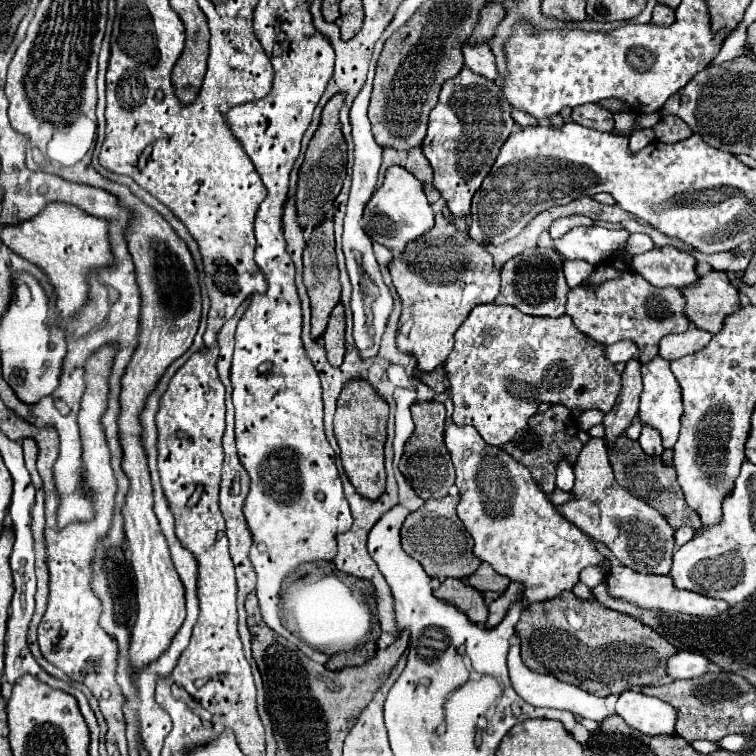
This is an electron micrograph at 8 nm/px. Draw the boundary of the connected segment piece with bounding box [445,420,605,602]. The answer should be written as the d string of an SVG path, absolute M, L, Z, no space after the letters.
M449 420L445 444L457 472L457 516L475 542L473 554L497 574L521 582L523 600L541 602L571 590L583 568L605 562L597 544L557 512L529 470L501 448L485 444L473 426L455 426Z

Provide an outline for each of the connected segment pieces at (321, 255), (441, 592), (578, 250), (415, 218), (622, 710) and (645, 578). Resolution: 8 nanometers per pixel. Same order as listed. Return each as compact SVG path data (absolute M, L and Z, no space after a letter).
M327 220L321 228L315 228L311 242L303 250L303 284L307 288L311 300L311 336L319 340L327 328L327 320L331 310L339 304L341 284L339 284L339 270L335 262L335 240L333 240L333 222Z
M457 578L445 580L433 592L433 596L437 596L439 600L443 600L447 604L453 604L461 612L465 612L473 624L485 624L485 620L487 620L489 610L483 602L481 592L477 592L475 588L469 588L463 580L457 580Z
M581 226L581 228L569 230L567 234L563 234L557 240L552 239L548 230L545 230L539 237L538 246L553 248L567 260L585 260L585 262L589 262L593 266L601 266L609 258L609 254L613 254L619 248L625 248L627 238L629 238L627 230L607 230L603 226L587 226L587 228Z
M403 166L387 168L383 186L373 192L371 200L365 206L365 214L363 214L365 232L373 240L391 248L393 252L401 252L409 240L421 236L431 226L433 226L433 210L421 188L421 182Z
M639 690L623 692L615 704L615 712L629 726L645 734L673 734L675 730L675 708Z
M613 562L609 574L607 574L607 584L609 584L609 594L615 598L623 598L629 602L635 602L641 608L661 608L665 612L681 612L681 614L693 614L693 616L701 616L701 618L713 618L719 616L721 612L725 612L727 602L725 600L715 600L715 598L707 598L689 590L675 590L673 582L669 580L669 576L653 576L653 574L641 574L635 572L631 568L625 568L619 562Z

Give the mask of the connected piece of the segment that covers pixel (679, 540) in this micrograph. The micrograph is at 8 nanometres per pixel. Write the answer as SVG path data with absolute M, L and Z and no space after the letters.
M681 526L679 530L675 530L675 546L683 546L685 542L689 542L695 536L695 530L689 526Z

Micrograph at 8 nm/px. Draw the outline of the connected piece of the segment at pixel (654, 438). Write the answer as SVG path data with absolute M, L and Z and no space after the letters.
M643 426L639 444L641 444L641 448L643 448L643 452L645 452L647 456L661 456L661 452L663 452L661 436L657 434L657 430L651 430L649 426Z

